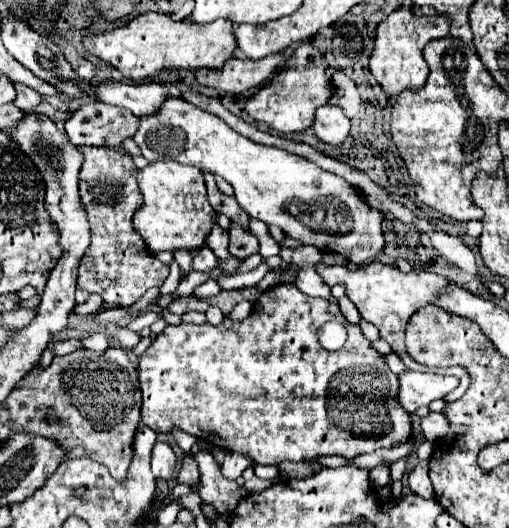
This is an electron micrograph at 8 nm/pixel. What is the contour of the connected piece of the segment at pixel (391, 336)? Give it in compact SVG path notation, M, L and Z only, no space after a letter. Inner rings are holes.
M380 261L364 265L356 271L350 271L346 267L338 267L338 265L330 267L330 265L324 265L324 263L318 263L316 269L326 283L332 281L332 285L344 285L348 299L356 305L362 319L366 319L366 321L370 321L378 327L380 339L384 339L392 347L392 351L404 361L404 365L408 369L418 369L418 363L406 353L404 325L416 310L428 305L430 299L434 295L438 295L438 291L442 287L446 287L448 279L444 279L440 275L434 275L434 273L428 273L428 271L402 273L398 267L384 265Z

